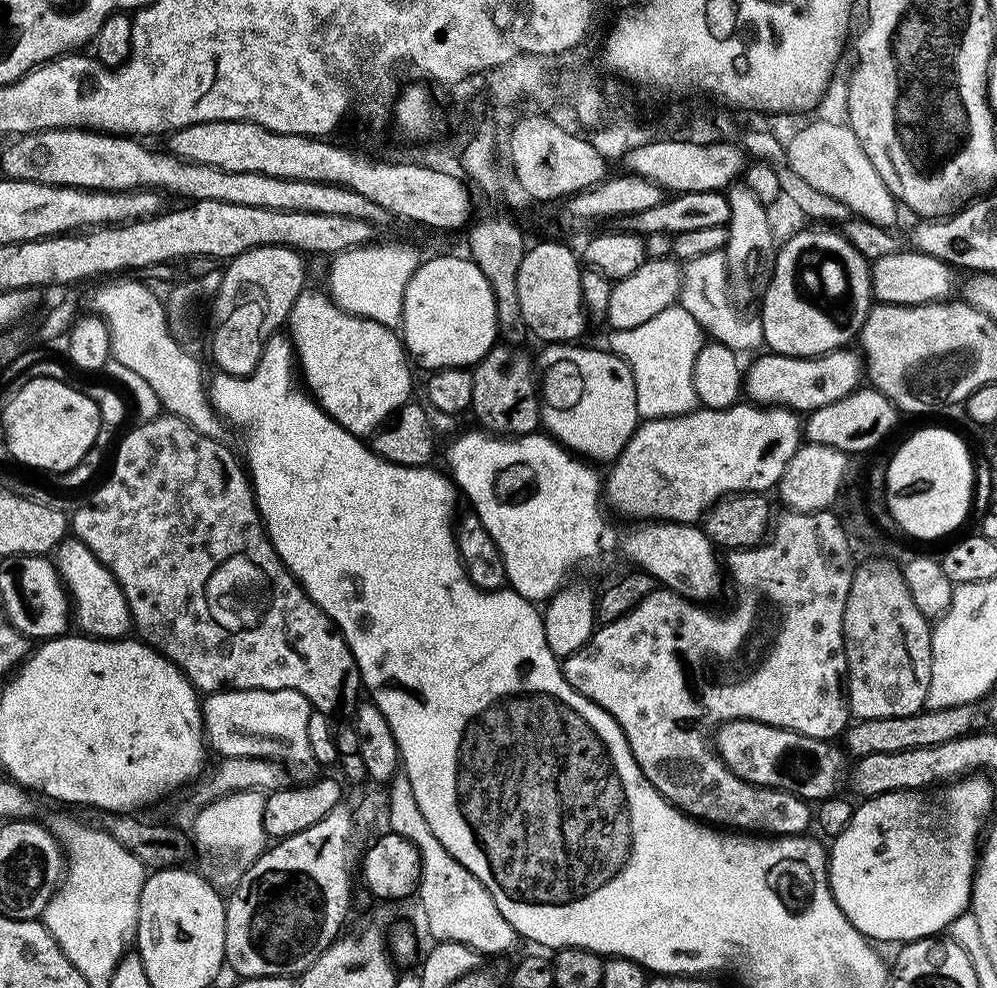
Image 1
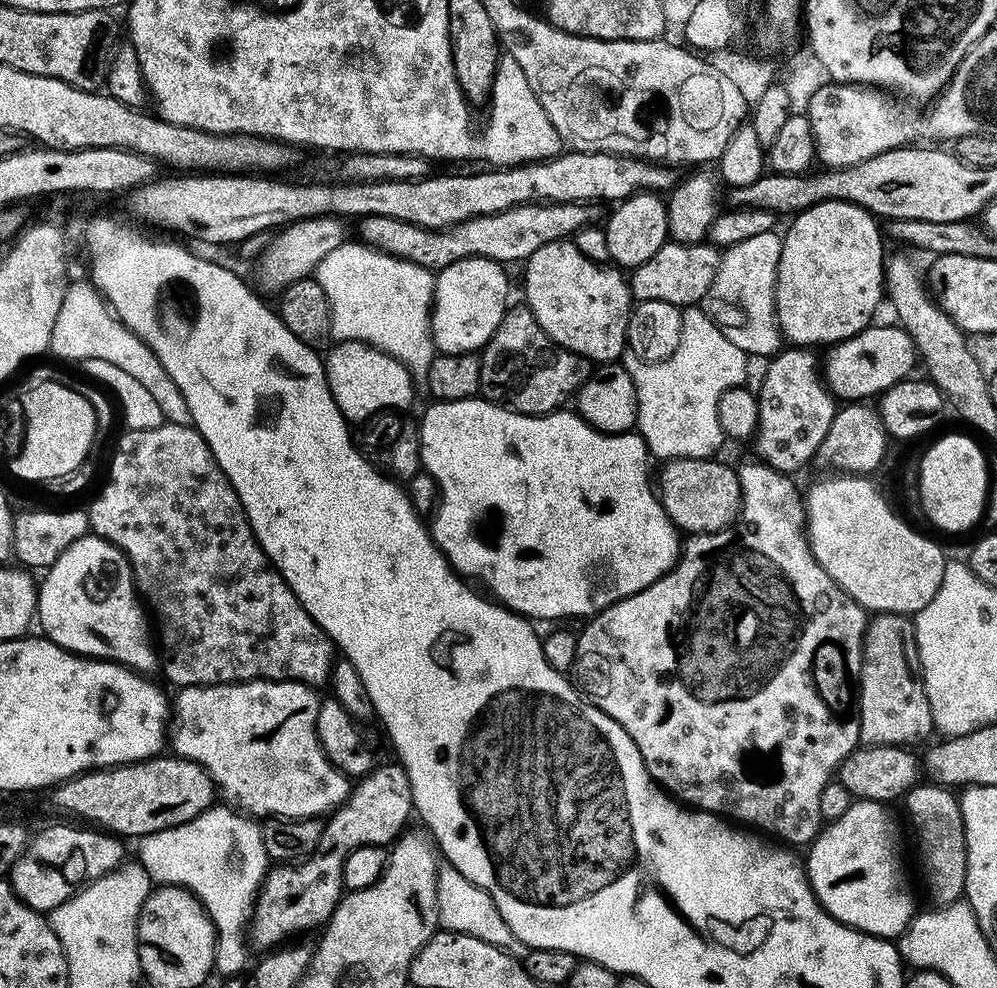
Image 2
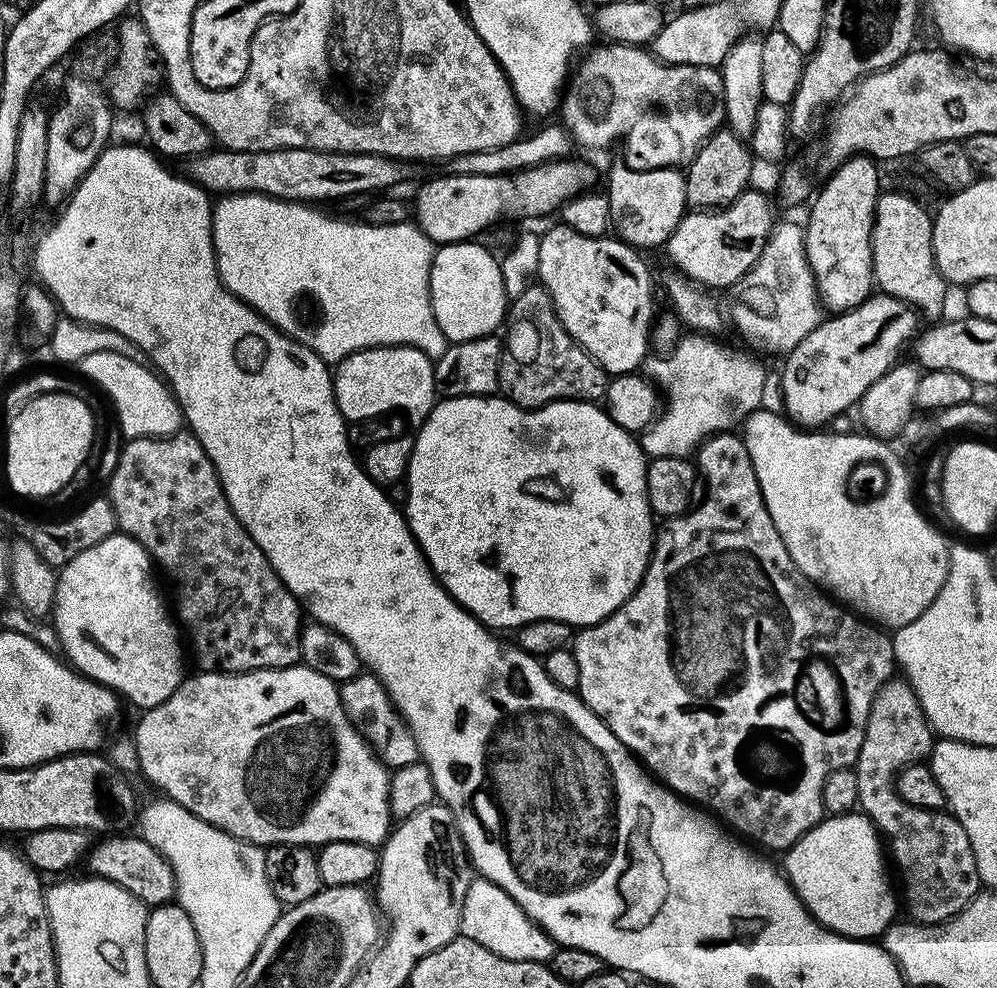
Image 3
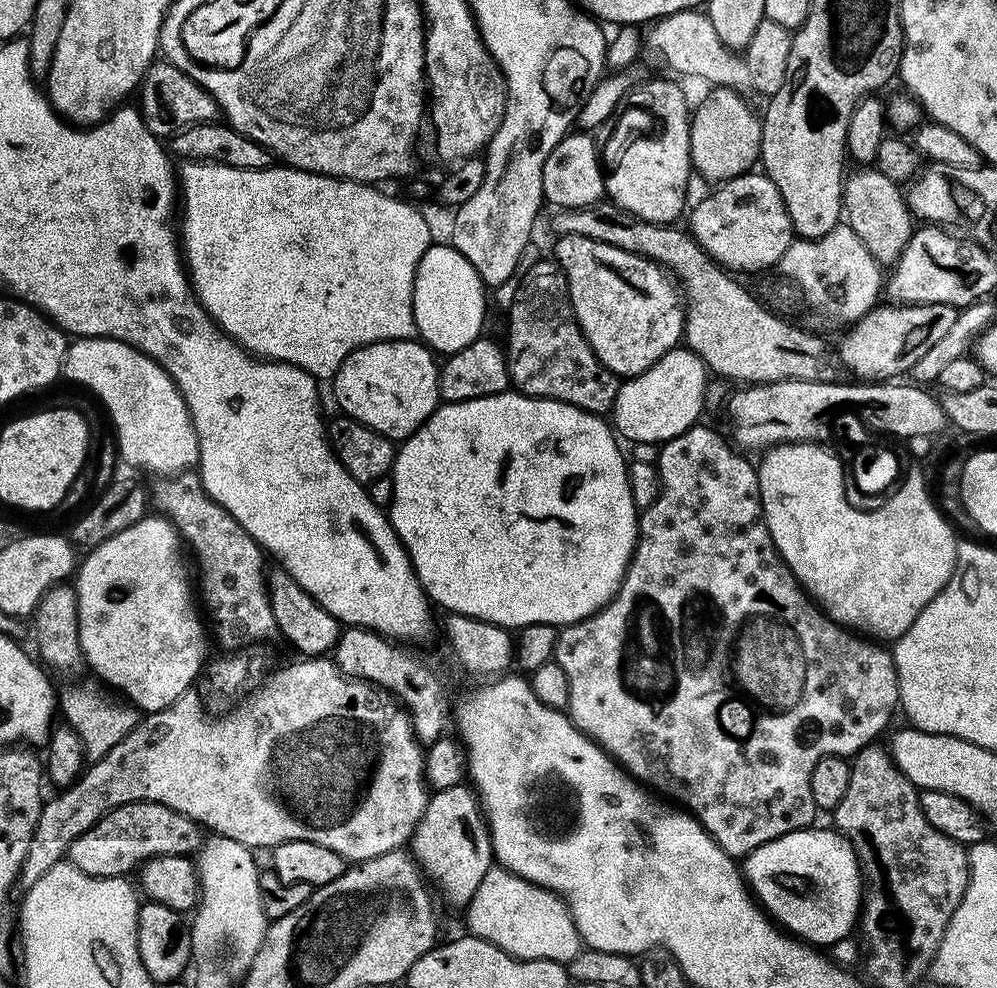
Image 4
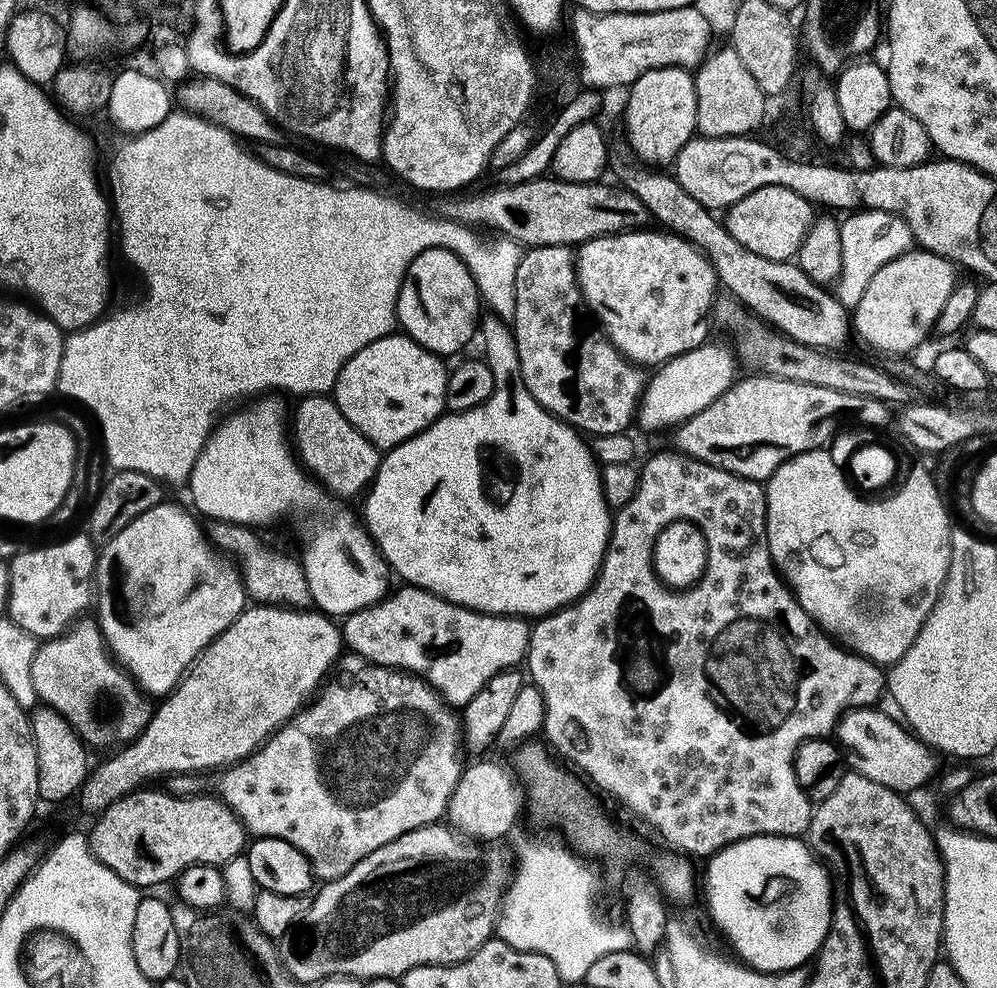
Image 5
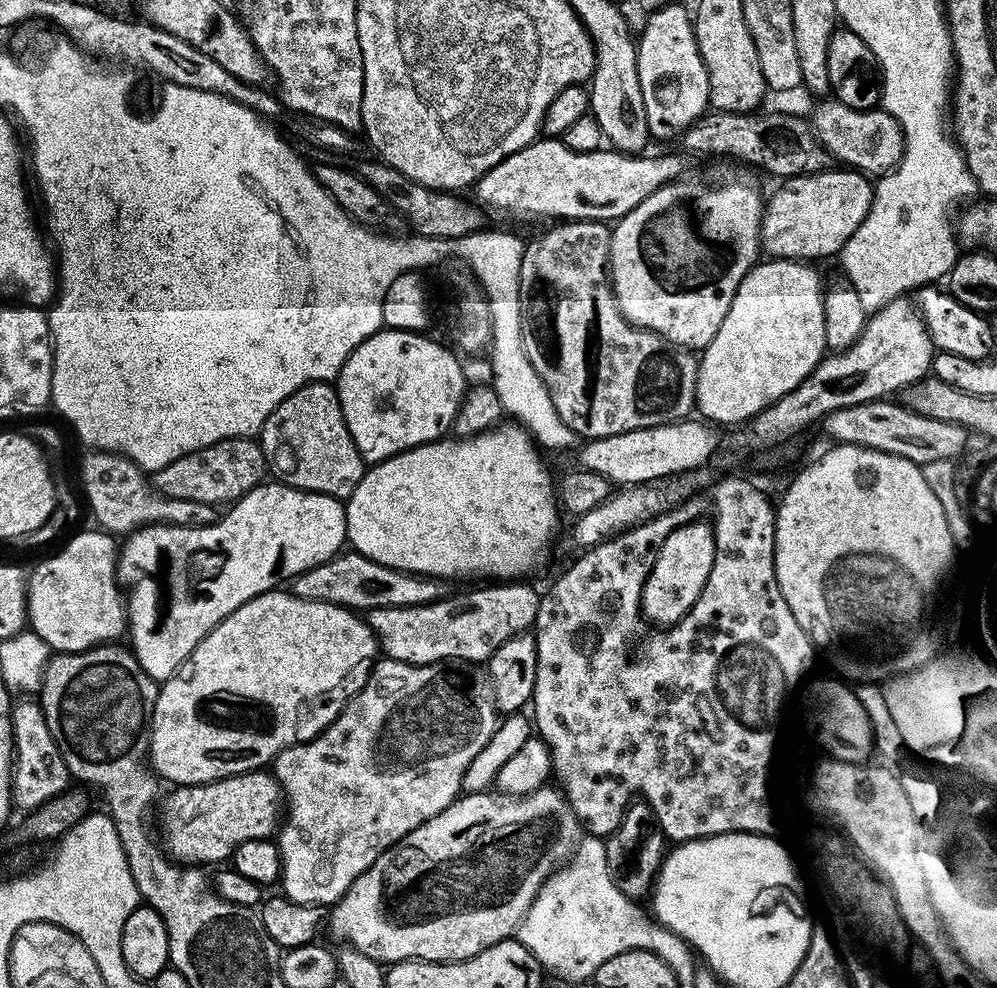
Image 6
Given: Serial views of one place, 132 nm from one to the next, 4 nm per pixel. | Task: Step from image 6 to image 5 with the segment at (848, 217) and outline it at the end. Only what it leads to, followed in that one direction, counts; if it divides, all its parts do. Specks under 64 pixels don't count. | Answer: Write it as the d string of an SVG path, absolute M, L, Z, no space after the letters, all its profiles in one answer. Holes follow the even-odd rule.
M762 186L762 190L746 194L742 202L734 202L734 206L727 209L726 227L746 250L754 250L754 254L762 254L762 258L792 260L812 228L812 211L812 201L794 194L794 190L786 190L786 186Z

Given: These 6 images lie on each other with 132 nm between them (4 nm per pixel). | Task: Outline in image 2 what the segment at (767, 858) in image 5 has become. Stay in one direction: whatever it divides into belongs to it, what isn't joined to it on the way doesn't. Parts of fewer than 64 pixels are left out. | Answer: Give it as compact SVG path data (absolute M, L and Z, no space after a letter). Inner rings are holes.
M856 800L852 803L842 818L831 821L812 841L807 849L806 867L816 899L835 920L841 920L859 932L867 932L869 936L896 938L912 923L914 909L912 892L900 865L900 832L896 829L895 818L884 808L887 807L878 800Z

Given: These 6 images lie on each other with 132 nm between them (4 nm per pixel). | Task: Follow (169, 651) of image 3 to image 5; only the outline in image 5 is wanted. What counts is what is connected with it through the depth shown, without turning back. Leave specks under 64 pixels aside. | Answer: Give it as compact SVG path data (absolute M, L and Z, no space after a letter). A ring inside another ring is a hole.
M165 502L146 510L146 514L138 514L138 518L134 518L134 522L130 522L130 526L123 528L113 540L107 541L99 549L96 558L94 616L99 623L100 632L104 636L104 641L108 644L108 651L112 653L116 663L152 698L167 696L180 683L185 672L191 668L192 663L196 661L204 648L210 646L210 642L214 642L214 638L218 638L218 634L225 632L243 614L246 607L246 593L244 582L241 579L241 569L235 563L232 565L230 562L232 560L223 551L214 547L205 535L205 529L200 524L199 526L196 525L197 517L187 507L185 508L179 508L176 504Z

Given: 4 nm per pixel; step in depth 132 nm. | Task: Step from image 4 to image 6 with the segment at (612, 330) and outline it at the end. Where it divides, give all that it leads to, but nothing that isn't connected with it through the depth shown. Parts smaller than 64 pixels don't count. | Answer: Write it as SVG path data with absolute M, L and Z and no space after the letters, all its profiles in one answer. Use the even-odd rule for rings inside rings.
M740 172L728 173L724 184L708 184L704 176L685 174L651 192L611 229L608 271L620 313L637 327L648 328L686 349L707 348L718 334L742 278L757 263L756 255L761 255L760 219L765 203L759 186Z

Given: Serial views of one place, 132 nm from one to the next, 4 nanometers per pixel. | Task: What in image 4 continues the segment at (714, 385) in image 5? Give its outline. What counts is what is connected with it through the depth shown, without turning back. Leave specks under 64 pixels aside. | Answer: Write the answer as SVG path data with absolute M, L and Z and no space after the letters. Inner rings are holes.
M686 346L670 349L654 366L642 374L629 376L621 383L610 413L615 431L633 445L655 444L682 434L693 427L704 408L704 391L708 388L708 367Z

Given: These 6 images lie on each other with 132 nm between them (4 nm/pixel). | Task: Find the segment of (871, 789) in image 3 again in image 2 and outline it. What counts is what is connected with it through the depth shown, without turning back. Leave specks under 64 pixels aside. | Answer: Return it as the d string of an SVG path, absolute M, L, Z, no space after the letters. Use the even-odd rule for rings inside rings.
M882 612L873 615L864 631L864 661L858 685L858 711L860 713L860 744L894 744L916 746L919 740L933 735L934 725L930 702L926 698L920 655L916 645L916 625L907 615L899 612ZM917 786L903 797L902 804L908 807L908 816L916 827L916 848L920 851L920 868L924 871L924 884L932 895L932 904L943 906L955 904L964 896L968 855L964 815L955 791L944 786L923 788Z

